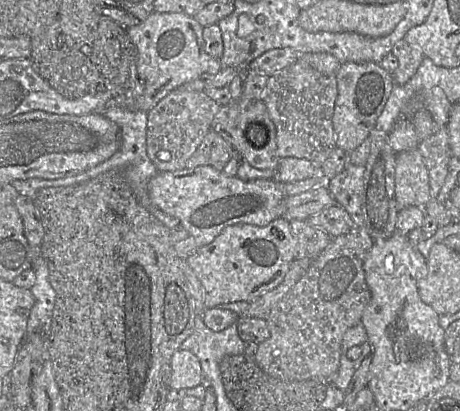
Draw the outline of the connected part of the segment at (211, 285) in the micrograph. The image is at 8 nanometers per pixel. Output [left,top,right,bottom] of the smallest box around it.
[185,218,297,309]

